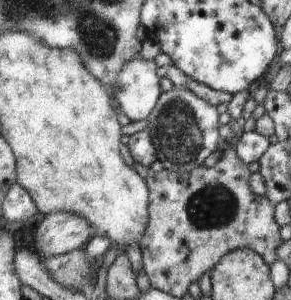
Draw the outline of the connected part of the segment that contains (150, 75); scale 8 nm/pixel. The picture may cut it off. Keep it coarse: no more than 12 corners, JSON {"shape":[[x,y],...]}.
{"shape":[[133,57],[115,101],[130,122],[152,113],[161,94],[156,63]]}

